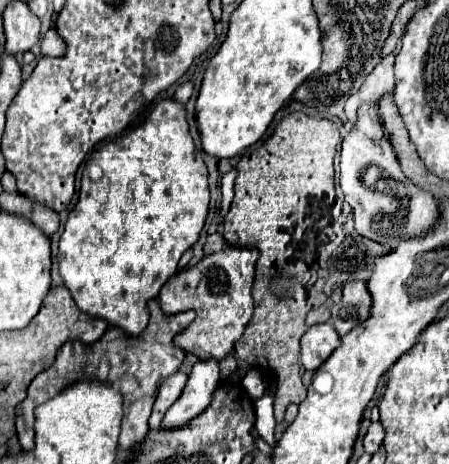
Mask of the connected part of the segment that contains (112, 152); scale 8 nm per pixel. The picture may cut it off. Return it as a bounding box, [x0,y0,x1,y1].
[59,97,209,335]

